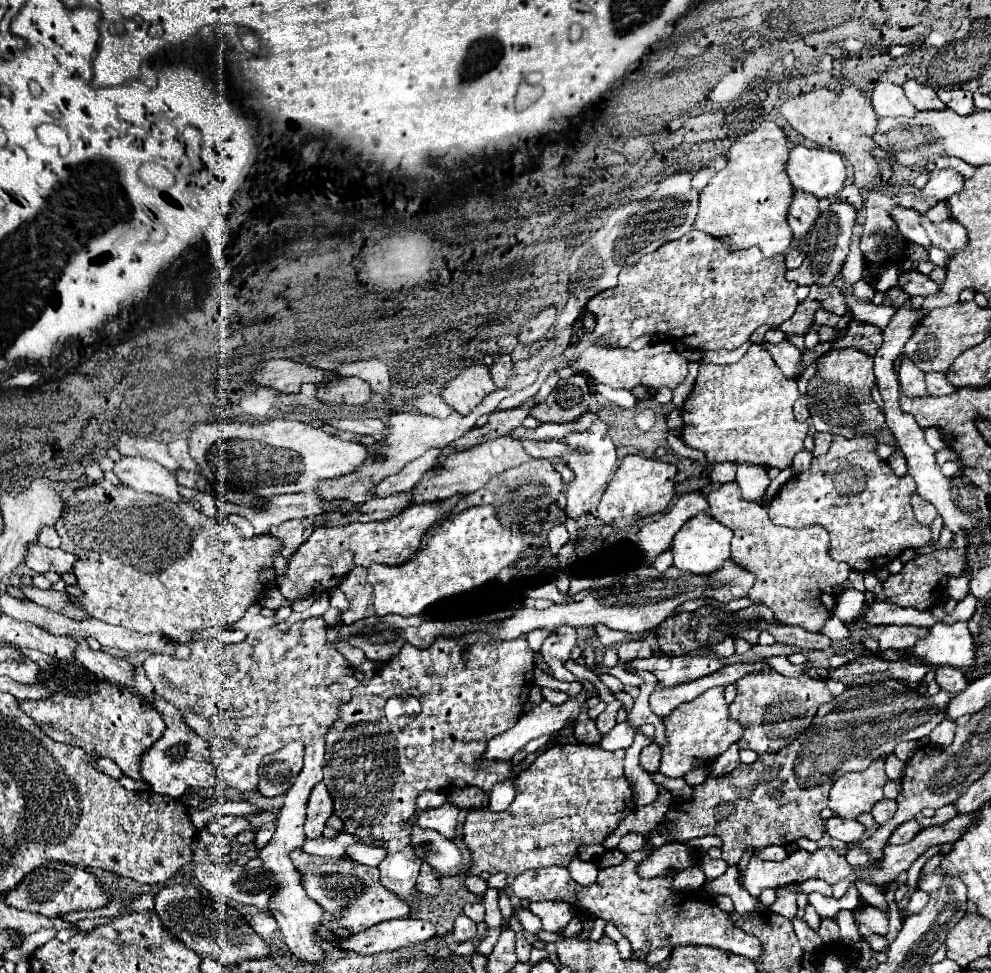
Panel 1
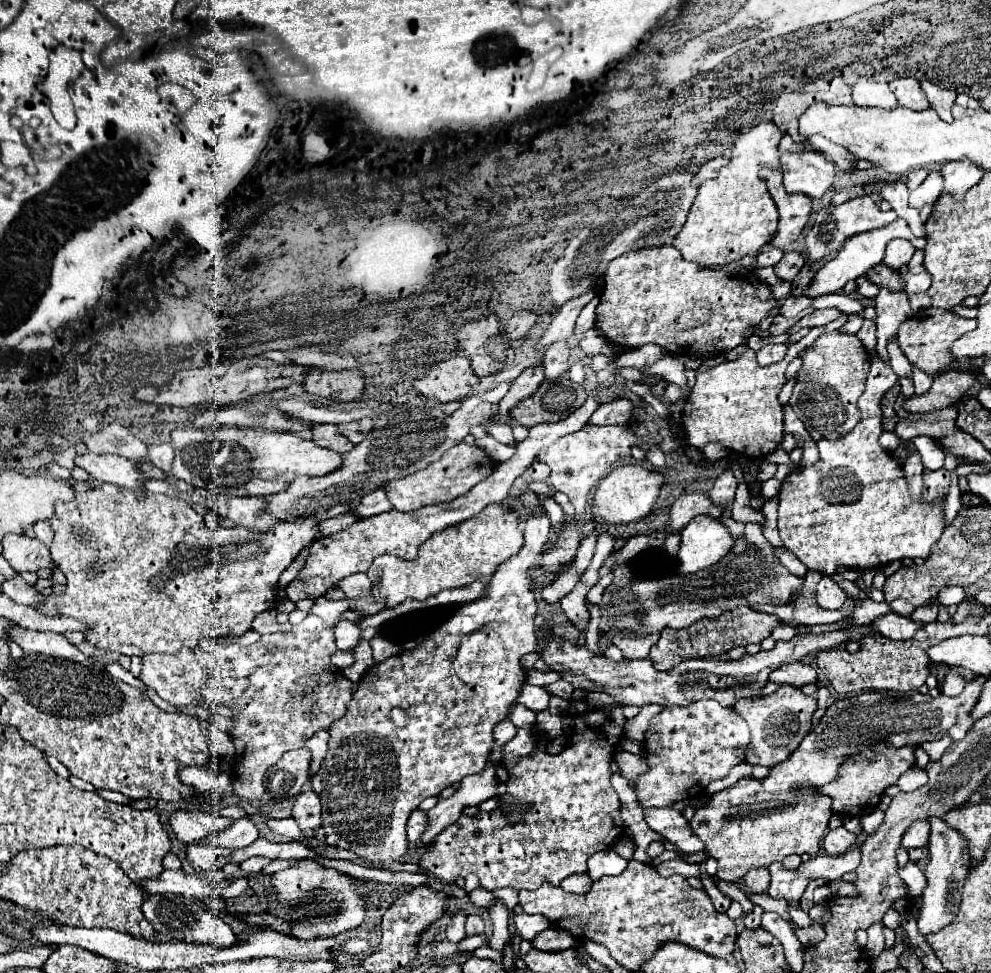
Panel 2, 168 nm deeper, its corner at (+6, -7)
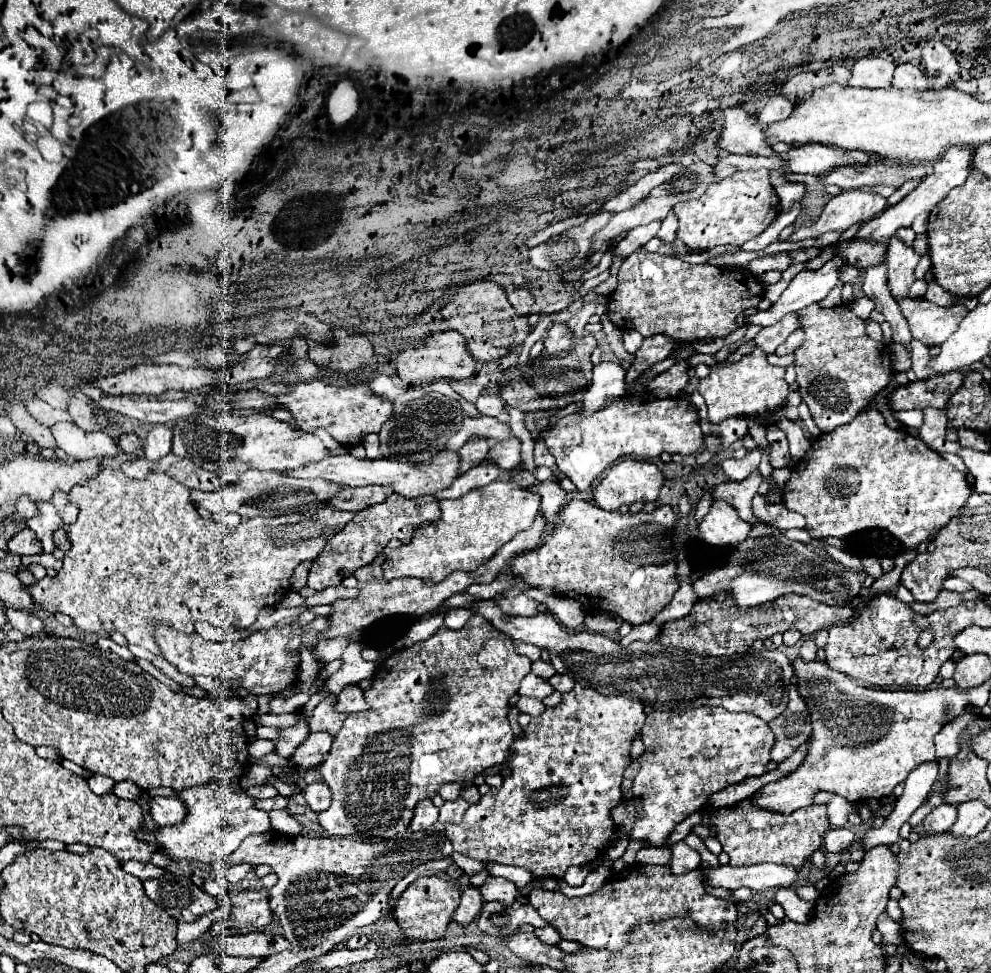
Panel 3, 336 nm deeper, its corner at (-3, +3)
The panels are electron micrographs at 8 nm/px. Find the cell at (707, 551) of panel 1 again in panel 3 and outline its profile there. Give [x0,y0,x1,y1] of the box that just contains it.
[699,502,751,548]

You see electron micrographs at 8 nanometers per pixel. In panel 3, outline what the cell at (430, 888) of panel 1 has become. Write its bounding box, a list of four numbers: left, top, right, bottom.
[393,876,459,940]

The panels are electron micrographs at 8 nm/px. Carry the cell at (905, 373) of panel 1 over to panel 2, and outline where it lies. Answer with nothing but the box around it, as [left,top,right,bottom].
[888,338,912,376]

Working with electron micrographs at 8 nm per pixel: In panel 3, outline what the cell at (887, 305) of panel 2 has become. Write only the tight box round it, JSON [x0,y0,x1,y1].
[887,238,919,300]

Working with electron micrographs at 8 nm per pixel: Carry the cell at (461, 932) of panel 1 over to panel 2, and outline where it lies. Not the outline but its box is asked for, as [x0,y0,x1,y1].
[446,910,466,942]

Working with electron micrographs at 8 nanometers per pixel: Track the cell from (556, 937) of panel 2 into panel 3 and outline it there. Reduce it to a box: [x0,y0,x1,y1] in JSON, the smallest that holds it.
[535,926,561,946]

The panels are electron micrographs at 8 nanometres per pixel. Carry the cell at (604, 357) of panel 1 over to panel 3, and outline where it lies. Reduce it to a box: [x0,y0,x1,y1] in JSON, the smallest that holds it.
[623,332,643,354]

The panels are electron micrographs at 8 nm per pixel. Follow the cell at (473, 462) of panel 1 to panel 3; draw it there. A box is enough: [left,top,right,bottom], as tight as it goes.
[287,450,459,498]

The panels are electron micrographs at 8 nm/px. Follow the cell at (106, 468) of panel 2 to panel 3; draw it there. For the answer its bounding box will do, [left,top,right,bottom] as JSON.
[51,422,119,460]

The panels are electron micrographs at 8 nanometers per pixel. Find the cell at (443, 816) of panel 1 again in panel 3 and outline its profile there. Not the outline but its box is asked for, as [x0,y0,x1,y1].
[411,798,437,832]

